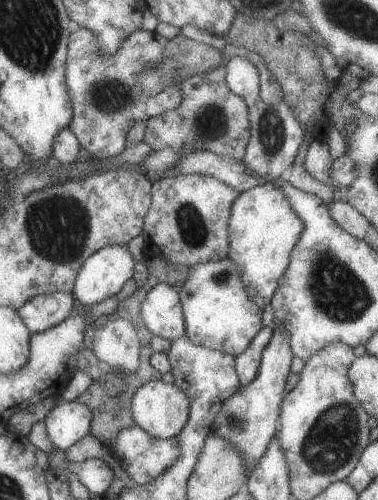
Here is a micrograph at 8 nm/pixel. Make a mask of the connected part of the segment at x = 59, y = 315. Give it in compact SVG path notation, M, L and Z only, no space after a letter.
M73 293L39 294L18 309L32 333L41 333L68 320L79 310Z

